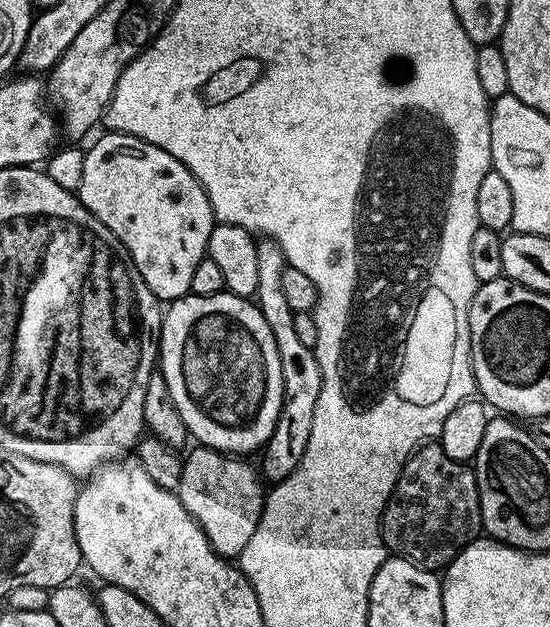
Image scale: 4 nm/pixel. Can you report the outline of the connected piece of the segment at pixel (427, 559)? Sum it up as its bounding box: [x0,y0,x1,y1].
[381,444,482,572]

